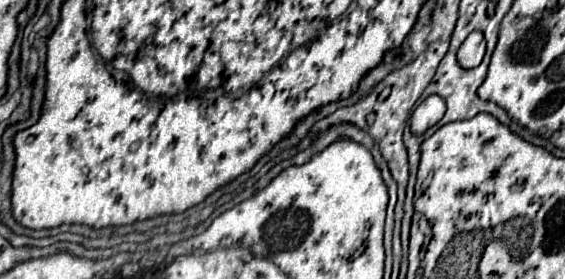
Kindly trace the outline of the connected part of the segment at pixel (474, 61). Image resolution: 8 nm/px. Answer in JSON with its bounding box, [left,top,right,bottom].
[458,37,486,69]

